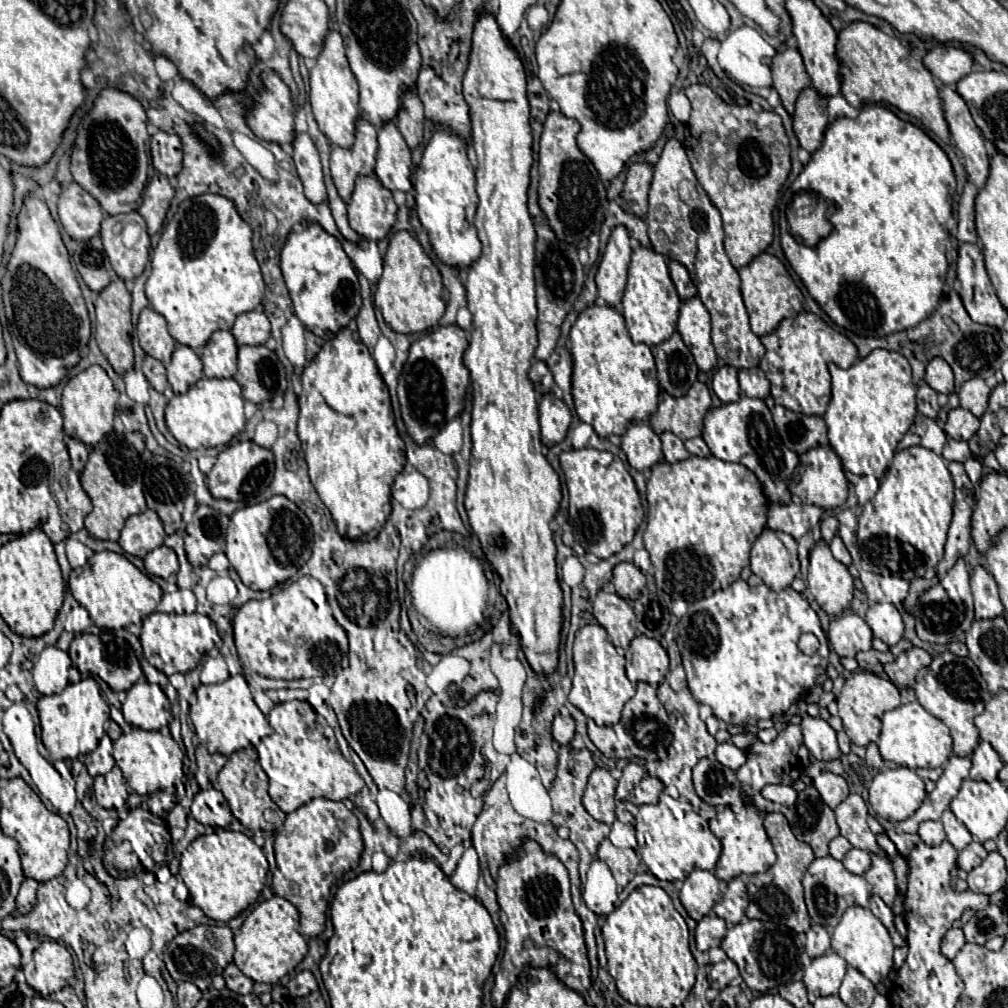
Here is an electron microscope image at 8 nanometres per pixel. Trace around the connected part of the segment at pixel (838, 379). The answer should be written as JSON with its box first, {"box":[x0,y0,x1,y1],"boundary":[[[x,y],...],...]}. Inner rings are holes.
{"box":[824,350,916,480],"boundary":[[[874,350],[848,370],[834,364],[828,368],[832,374],[832,398],[824,420],[830,446],[844,470],[856,476],[872,474],[880,480],[888,470],[898,442],[914,424],[916,386],[912,382],[910,364],[898,352]]]}

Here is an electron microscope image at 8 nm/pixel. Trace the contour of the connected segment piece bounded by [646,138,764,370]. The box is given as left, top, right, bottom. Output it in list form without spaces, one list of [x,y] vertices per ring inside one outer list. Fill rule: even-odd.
[[[676,138],[666,142],[660,160],[654,166],[646,226],[654,252],[680,262],[690,272],[690,278],[698,288],[698,298],[712,316],[712,344],[718,358],[726,360],[726,364],[736,370],[758,366],[760,358],[764,356],[764,346],[750,330],[748,314],[740,294],[740,276],[724,252],[724,228],[720,212],[698,184],[688,156]]]

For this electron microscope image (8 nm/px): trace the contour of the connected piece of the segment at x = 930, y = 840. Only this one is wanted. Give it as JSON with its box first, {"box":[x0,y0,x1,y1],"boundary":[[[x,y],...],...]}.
{"box":[918,820,946,846],"boundary":[[[940,820],[922,822],[922,824],[920,824],[920,830],[918,830],[918,836],[920,836],[926,844],[932,844],[932,846],[946,840],[946,832],[944,832]]]}

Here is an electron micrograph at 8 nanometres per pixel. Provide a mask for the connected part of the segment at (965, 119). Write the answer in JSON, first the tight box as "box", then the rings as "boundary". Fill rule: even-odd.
{"box":[940,86,990,190],"boundary":[[[942,86],[940,98],[944,100],[944,116],[950,126],[952,142],[962,152],[962,162],[968,176],[974,180],[976,188],[982,190],[990,172],[990,154],[986,150],[984,138],[976,128],[968,106],[954,88]]]}

